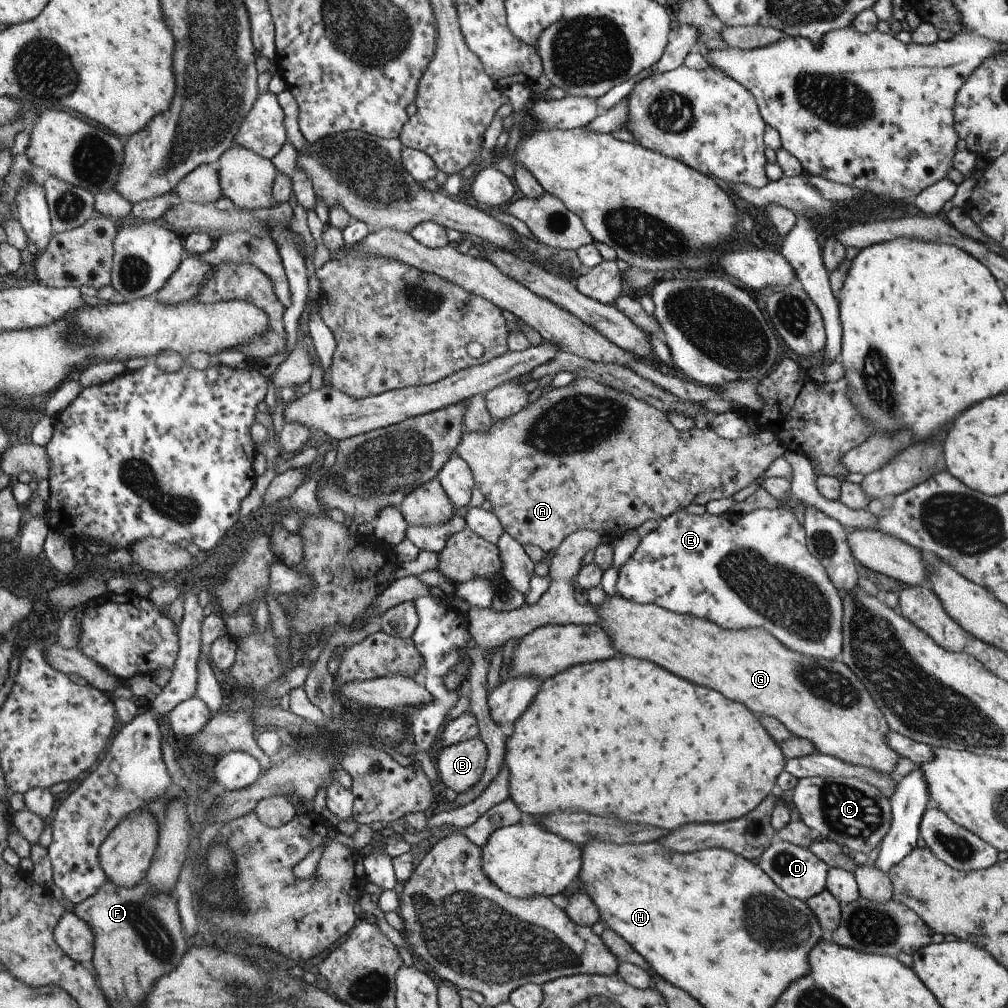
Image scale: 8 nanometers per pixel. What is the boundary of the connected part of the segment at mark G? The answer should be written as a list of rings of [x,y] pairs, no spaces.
[[[607,595],[604,604],[595,610],[600,616],[599,626],[606,630],[612,638],[612,646],[623,656],[651,661],[665,670],[672,670],[672,674],[680,674],[680,678],[712,686],[714,690],[720,690],[720,694],[728,694],[728,698],[736,698],[738,702],[748,702],[756,714],[775,717],[793,736],[814,744],[822,755],[838,758],[852,766],[866,766],[895,775],[896,764],[902,756],[886,744],[886,734],[890,732],[888,722],[860,678],[844,662],[796,654],[764,628],[728,630],[692,614],[676,614],[653,603],[639,604],[622,595]]]

